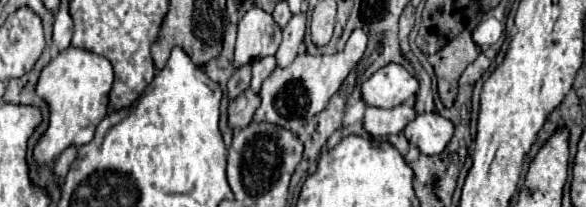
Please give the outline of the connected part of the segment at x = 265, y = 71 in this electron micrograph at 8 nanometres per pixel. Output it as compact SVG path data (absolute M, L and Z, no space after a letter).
M273 55L269 57L259 57L253 61L253 79L251 79L251 89L259 91L261 83L265 77L269 77L269 73L277 67L277 61Z

